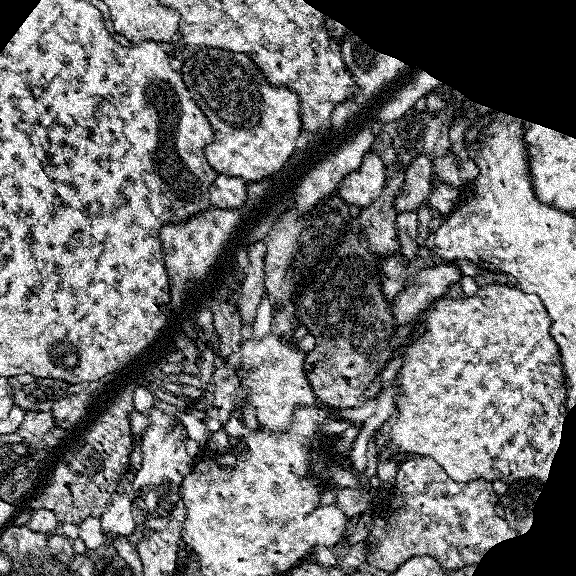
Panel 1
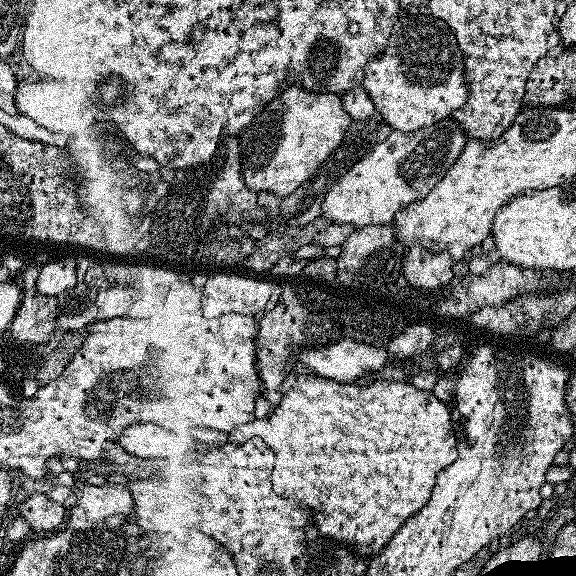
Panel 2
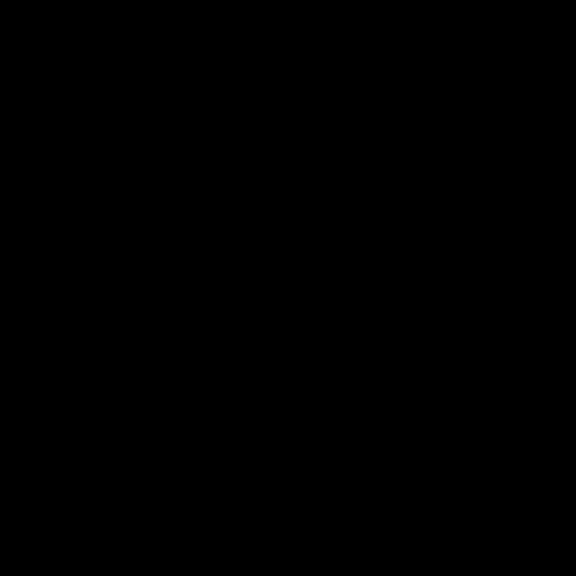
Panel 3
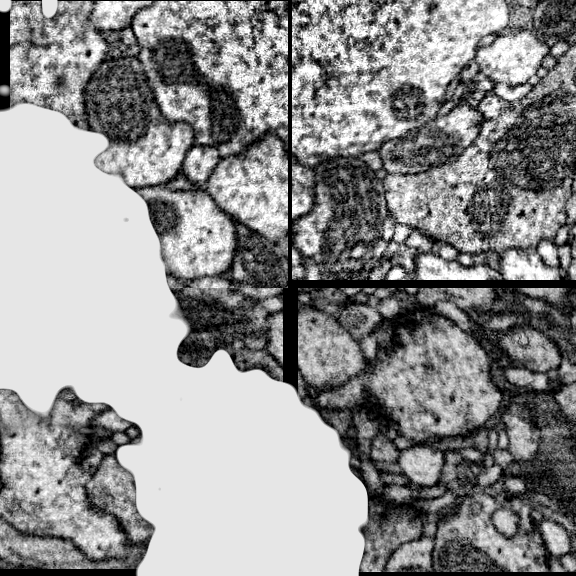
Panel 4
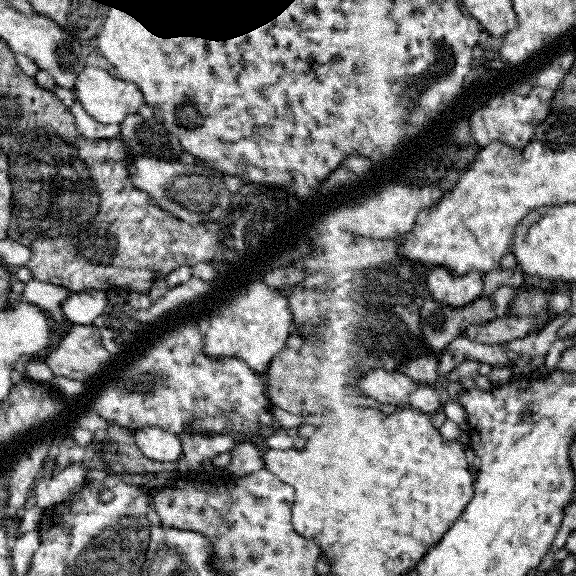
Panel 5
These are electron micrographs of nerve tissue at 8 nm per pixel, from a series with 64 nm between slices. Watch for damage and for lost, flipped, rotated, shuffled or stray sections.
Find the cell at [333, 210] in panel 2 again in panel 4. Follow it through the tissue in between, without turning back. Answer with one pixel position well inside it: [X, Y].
[181, 233]

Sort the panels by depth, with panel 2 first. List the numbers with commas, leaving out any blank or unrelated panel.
2, 5, 1, 4

